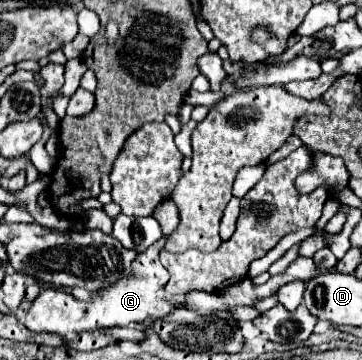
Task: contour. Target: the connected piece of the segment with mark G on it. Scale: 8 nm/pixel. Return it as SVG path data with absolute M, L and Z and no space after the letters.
M163 236L155 246L149 246L145 252L137 256L137 260L133 262L135 278L121 278L117 284L107 288L107 294L95 296L91 304L81 302L63 290L53 290L53 288L41 290L41 294L33 300L27 312L27 320L25 320L27 328L31 332L53 332L69 338L71 334L83 332L83 330L129 326L133 322L143 322L145 318L151 318L151 320L165 318L175 308L167 298L161 296L161 290L169 280L169 272L161 264L159 252L165 248L167 240L169 236Z

